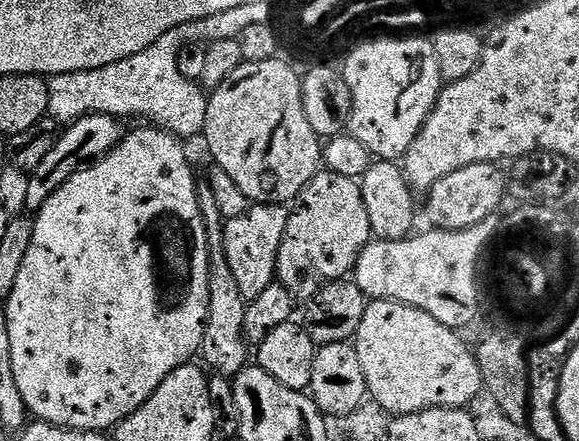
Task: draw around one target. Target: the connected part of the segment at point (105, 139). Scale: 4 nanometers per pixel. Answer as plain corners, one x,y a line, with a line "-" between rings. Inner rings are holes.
87,114
85,118
71,123
67,127
68,130
59,135
54,144
54,148
50,148
50,152
46,152
46,160
42,160
42,164
38,164
38,168
34,168
28,174
28,184
30,189
26,195
26,204
28,210
39,212
46,204
46,200
54,193
66,180
70,180
72,174
76,174
79,170
83,170
85,166
101,159
104,155
114,149
124,138
126,133
125,127
122,128
121,119
111,118
105,114

